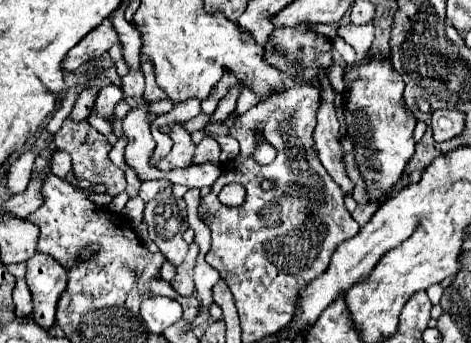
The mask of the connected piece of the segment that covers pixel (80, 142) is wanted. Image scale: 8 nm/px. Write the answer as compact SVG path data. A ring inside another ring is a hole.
M66 119L62 129L54 136L54 142L58 149L64 149L70 153L72 159L72 171L76 177L84 177L92 183L106 183L108 185L108 195L118 195L126 189L126 177L124 171L118 169L110 159L108 159L108 151L110 151L110 143L106 141L106 137L102 133L98 133L96 129L90 127L88 121L70 121Z

